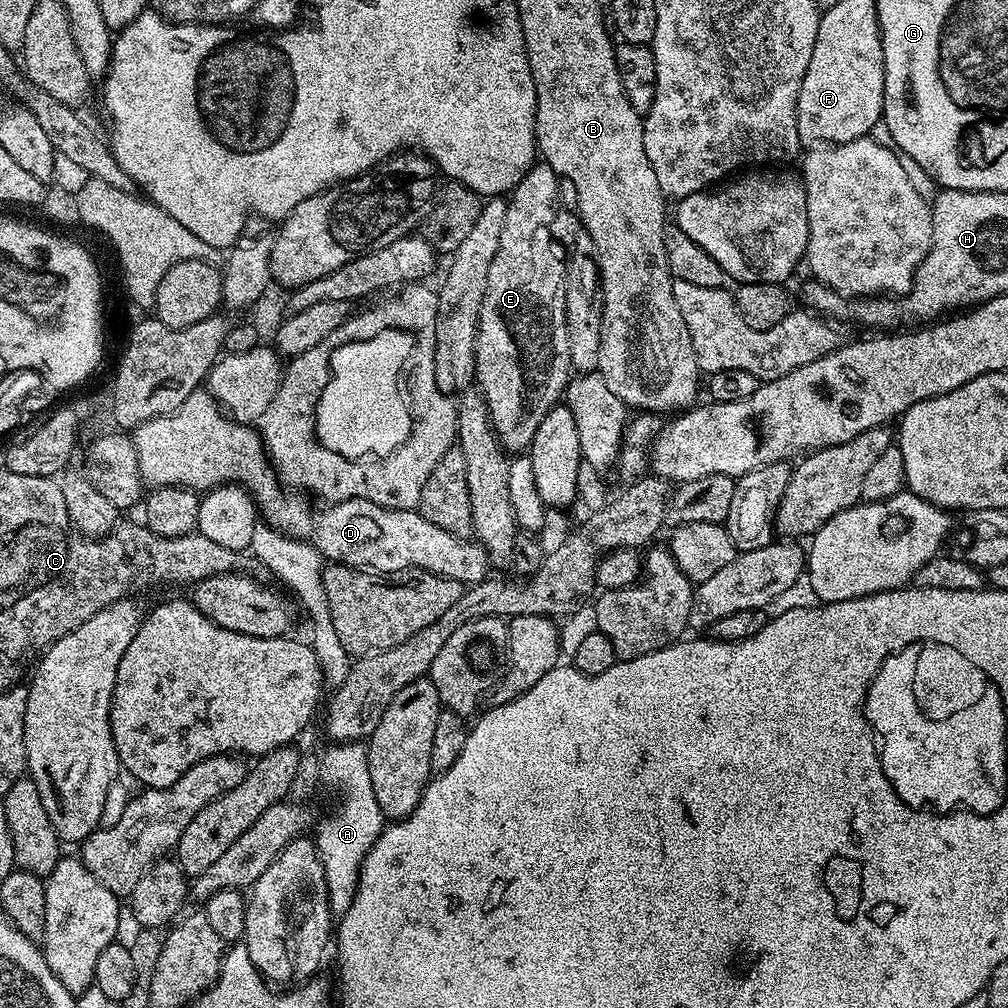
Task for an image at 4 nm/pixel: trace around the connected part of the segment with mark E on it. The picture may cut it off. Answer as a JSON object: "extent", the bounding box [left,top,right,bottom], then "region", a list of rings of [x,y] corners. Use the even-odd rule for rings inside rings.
{"extent":[474,162,578,454],"region":[[[543,162],[533,163],[528,169],[528,173],[523,176],[512,189],[507,197],[508,209],[506,210],[506,222],[502,222],[502,238],[498,242],[498,254],[494,254],[494,262],[490,262],[490,274],[486,274],[486,292],[482,294],[482,310],[478,314],[478,334],[476,335],[476,374],[474,377],[475,387],[479,395],[484,397],[484,405],[488,408],[488,413],[492,419],[492,429],[496,431],[497,438],[500,439],[500,447],[508,454],[520,454],[531,448],[532,439],[538,430],[542,418],[556,404],[561,403],[564,389],[568,386],[572,363],[570,362],[570,342],[566,342],[566,274],[568,273],[568,255],[572,253],[572,248],[576,244],[576,234],[578,231],[578,216],[571,207],[560,201],[561,177],[556,175],[556,171]]]}

